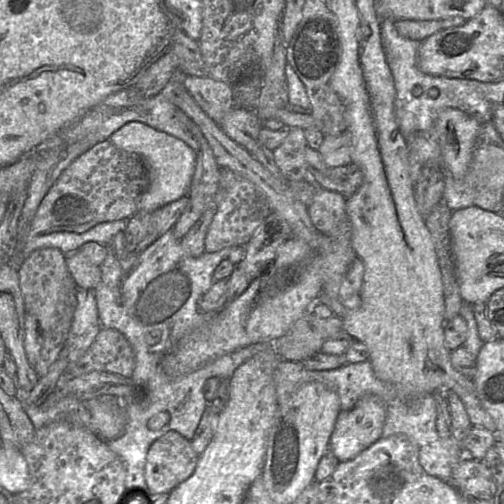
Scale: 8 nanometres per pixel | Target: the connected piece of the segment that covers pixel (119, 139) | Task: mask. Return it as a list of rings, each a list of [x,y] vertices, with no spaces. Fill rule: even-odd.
[[[130,122],[108,139],[122,150],[138,155],[146,168],[148,185],[138,200],[137,212],[154,212],[188,194],[196,166],[197,152],[183,141],[141,122]]]

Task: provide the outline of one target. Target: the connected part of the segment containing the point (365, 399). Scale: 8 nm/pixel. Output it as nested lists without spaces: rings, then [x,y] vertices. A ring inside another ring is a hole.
[[[376,395],[363,396],[350,410],[341,410],[329,448],[340,462],[349,461],[382,437],[387,403]]]

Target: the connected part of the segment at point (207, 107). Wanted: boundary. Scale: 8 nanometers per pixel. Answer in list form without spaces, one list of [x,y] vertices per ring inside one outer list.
[[[187,75],[184,86],[203,112],[217,125],[235,108],[232,85],[210,77]]]

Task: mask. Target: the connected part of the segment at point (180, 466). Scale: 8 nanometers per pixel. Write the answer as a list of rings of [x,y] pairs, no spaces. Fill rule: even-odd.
[[[175,431],[156,439],[148,449],[144,468],[149,492],[153,496],[170,493],[191,476],[198,456],[190,440]]]

